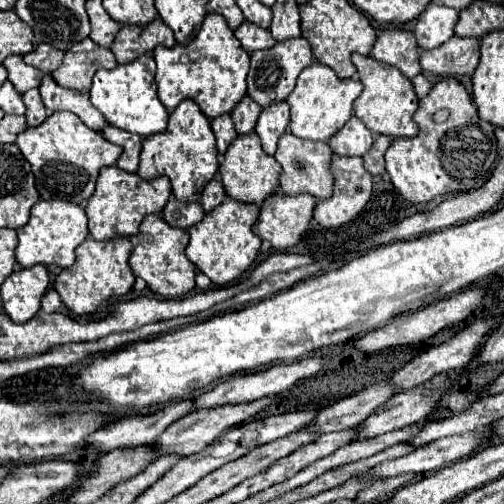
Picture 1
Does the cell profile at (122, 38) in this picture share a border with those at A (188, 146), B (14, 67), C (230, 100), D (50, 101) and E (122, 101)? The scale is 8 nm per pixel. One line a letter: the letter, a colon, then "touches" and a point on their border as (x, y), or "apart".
A: apart
B: apart
C: touches (163, 46)
D: apart
E: touches (134, 59)

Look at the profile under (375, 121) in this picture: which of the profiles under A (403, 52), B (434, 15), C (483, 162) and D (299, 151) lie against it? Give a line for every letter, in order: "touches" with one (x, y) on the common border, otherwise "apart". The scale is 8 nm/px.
A: touches (392, 66)
B: apart
C: touches (414, 122)
D: apart

